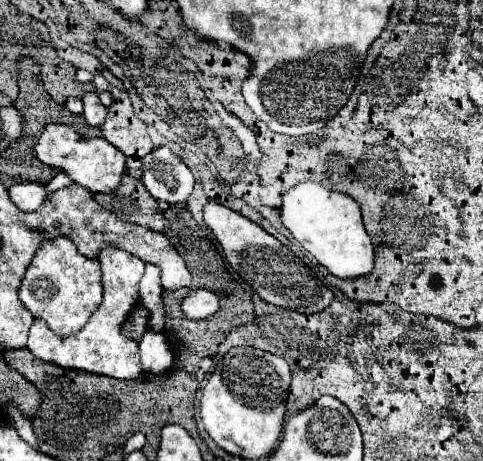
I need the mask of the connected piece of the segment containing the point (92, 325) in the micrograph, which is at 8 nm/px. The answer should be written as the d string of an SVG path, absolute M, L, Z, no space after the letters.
M108 245L108 249L102 249L98 253L98 261L102 265L102 287L104 287L104 299L100 307L94 311L90 321L86 323L86 329L82 329L76 335L70 335L66 339L58 337L50 331L50 327L34 319L30 333L28 333L28 349L42 361L52 361L60 367L68 369L88 369L90 373L108 375L114 379L136 379L142 371L140 365L140 353L138 353L138 341L126 337L122 333L122 325L132 313L132 309L140 301L138 283L144 275L144 261L136 259L134 255L114 249L114 245Z

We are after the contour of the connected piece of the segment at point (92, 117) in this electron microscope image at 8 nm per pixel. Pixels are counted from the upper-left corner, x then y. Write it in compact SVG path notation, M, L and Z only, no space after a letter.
M88 91L88 93L84 93L82 103L84 103L84 117L86 117L86 123L92 125L92 127L102 125L104 119L106 119L106 107L100 105L98 91Z

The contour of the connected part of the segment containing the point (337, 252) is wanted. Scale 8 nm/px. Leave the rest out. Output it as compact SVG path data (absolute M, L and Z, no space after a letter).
M298 183L288 193L280 207L284 227L310 251L320 265L342 279L362 277L374 269L374 247L364 229L360 205L346 193L330 191L318 183Z

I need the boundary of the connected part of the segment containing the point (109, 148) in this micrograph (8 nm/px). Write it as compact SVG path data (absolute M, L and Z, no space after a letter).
M52 123L44 129L44 133L40 135L40 141L36 145L36 157L46 165L54 165L54 163L58 165L58 161L68 161L70 165L74 163L78 167L84 167L84 169L64 169L64 171L74 179L74 183L78 183L94 193L98 193L98 191L108 193L108 191L116 189L116 185L120 185L120 181L126 173L126 157L124 157L124 153L120 153L120 149L116 149L102 137L84 139L70 125L60 125L60 123Z

